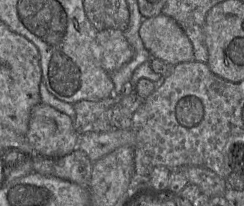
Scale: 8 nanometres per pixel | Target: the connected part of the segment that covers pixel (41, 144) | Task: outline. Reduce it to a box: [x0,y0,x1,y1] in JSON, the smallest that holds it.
[26,102,79,157]

